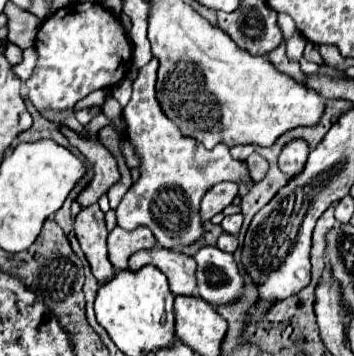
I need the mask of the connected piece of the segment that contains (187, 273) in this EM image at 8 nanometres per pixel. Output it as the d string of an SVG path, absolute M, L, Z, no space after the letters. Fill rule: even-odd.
M163 247L141 249L131 255L129 269L141 269L147 263L163 271L175 295L195 295L195 259L191 255Z

